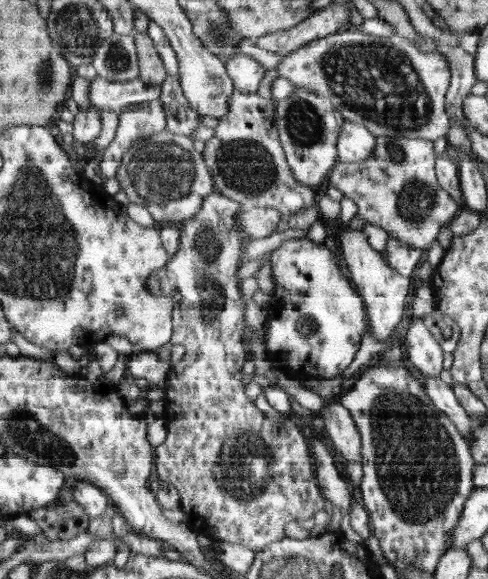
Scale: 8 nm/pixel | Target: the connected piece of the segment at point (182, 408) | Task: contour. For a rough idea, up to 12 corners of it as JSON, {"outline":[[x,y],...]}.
{"outline":[[215,188],[149,279],[181,294],[156,478],[255,552],[328,510],[247,395],[244,206]]}

